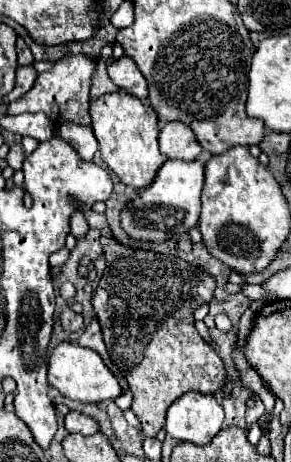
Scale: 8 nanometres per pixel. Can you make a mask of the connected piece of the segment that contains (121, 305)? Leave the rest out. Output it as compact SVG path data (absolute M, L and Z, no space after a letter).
M81 202L75 204L75 210L85 216L89 228L100 231L107 260L105 274L93 296L93 308L103 328L107 352L127 378L133 394L131 410L141 422L141 434L157 436L163 428L167 408L185 392L211 396L221 392L221 380L225 380L223 362L197 334L193 324L195 308L213 298L215 280L205 270L175 256L131 250L117 244L105 214L97 214Z

